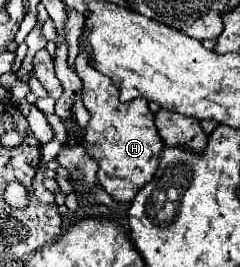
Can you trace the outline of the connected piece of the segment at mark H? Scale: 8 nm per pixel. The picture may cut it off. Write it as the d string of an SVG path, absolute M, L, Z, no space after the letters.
M81 45L81 51L75 59L75 73L83 79L83 105L91 113L91 121L85 129L83 147L91 159L99 165L97 179L99 185L121 203L133 201L139 189L151 181L157 163L159 153L163 149L163 139L157 133L157 127L153 123L153 113L149 111L149 105L145 99L133 99L127 103L119 101L119 89L111 79L103 73L99 73L89 63L87 47Z

